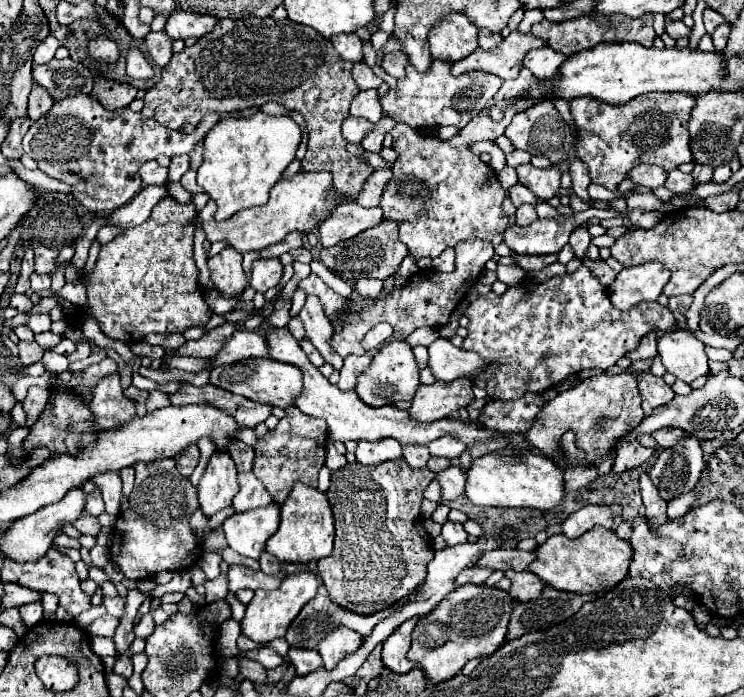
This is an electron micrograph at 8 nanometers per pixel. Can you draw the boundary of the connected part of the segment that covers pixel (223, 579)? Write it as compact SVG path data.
M222 561L220 564L220 568L221 573L218 577L212 580L207 580L204 583L204 587L206 590L205 601L207 604L215 602L218 599L225 599L226 596L230 593L227 578L227 563L225 563L225 561Z

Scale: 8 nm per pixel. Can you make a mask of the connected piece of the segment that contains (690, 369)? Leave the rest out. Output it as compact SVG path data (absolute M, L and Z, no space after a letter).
M685 331L659 337L659 357L677 379L691 383L701 375L709 373L709 357L705 345Z

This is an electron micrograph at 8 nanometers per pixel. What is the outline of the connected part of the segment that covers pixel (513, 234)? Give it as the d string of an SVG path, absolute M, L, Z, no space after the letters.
M587 209L581 213L571 215L571 223L555 223L555 219L537 219L531 225L519 227L511 225L507 227L503 235L503 243L519 253L519 255L549 255L549 253L559 253L563 245L567 243L571 231L577 227L577 223L583 223L591 217L599 219L611 219L619 217L621 213L615 209Z

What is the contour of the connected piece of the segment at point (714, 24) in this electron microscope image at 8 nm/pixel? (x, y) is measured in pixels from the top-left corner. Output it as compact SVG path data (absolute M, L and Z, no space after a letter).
M705 9L705 11L703 11L703 23L705 23L707 33L713 35L713 31L715 31L721 23L725 23L725 19L723 19L717 11L713 11L713 9Z

